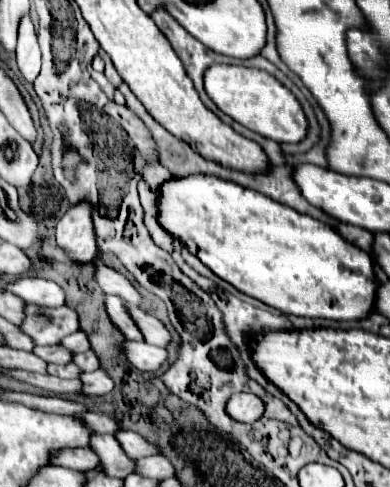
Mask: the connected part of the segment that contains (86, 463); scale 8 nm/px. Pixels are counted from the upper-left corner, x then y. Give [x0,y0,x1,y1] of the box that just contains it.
[53,447,99,471]

